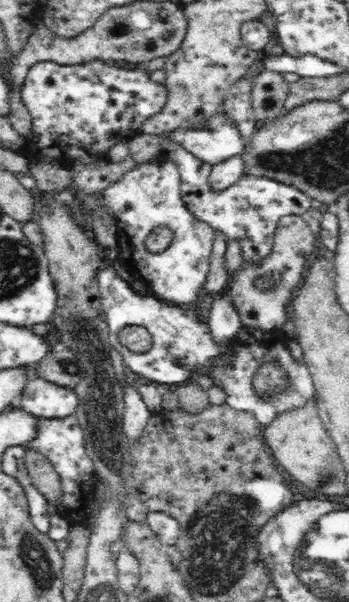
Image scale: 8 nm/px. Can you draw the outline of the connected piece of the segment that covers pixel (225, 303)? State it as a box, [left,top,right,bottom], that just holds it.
[208,294,242,343]

